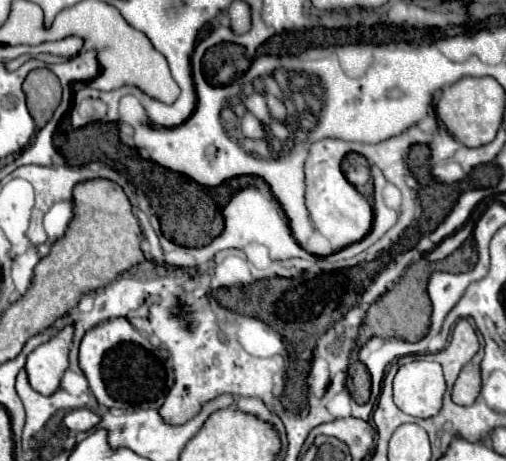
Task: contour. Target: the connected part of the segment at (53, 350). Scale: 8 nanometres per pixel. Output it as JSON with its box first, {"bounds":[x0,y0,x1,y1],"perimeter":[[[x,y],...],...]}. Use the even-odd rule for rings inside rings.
{"bounds":[27,325,73,395],"perimeter":[[[73,325],[63,327],[53,339],[39,345],[27,357],[27,377],[35,391],[41,395],[53,395],[59,389],[61,377],[69,367],[69,347],[73,341]]]}

